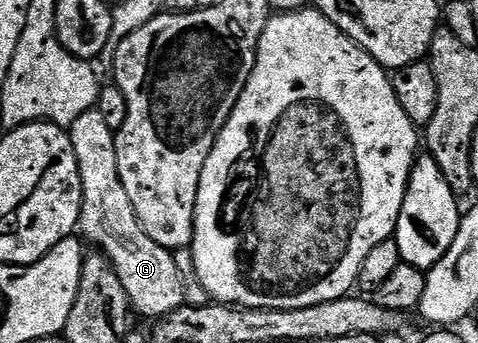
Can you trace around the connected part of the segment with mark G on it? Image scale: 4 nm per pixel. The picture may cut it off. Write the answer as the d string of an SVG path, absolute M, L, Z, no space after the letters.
M93 110L82 114L70 129L74 154L78 158L78 170L82 178L82 210L80 211L79 231L84 231L83 239L95 246L114 266L118 278L122 278L122 290L128 295L128 302L133 313L140 316L159 318L174 310L185 307L184 278L175 264L174 255L169 249L158 246L146 230L138 222L138 214L134 214L134 206L130 206L130 197L126 195L126 186L122 186L122 178L118 178L118 154L116 153L116 132L106 126L102 114Z

